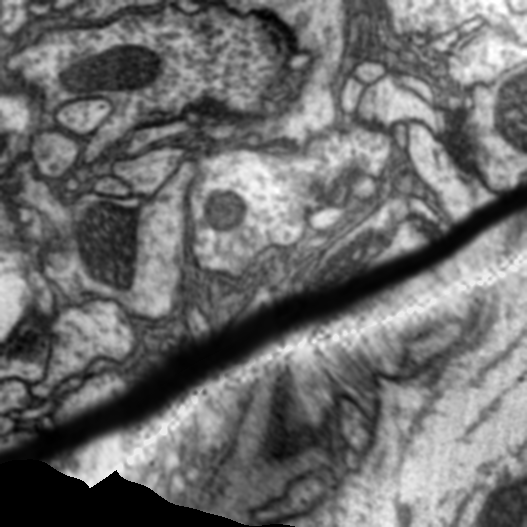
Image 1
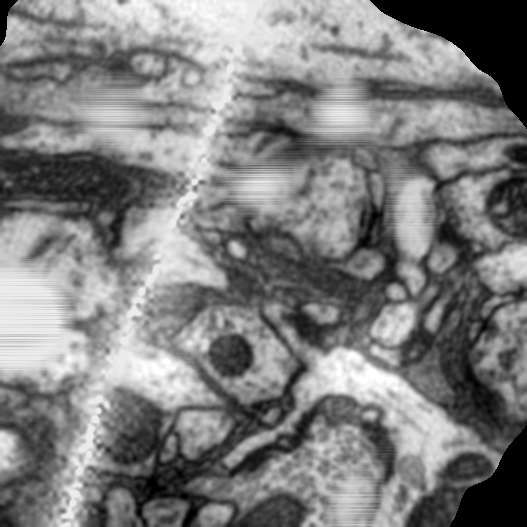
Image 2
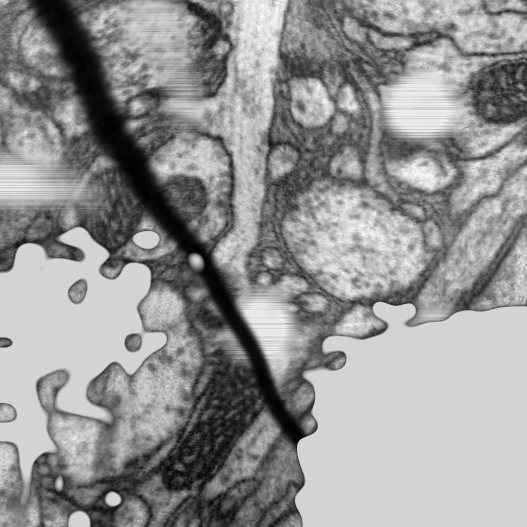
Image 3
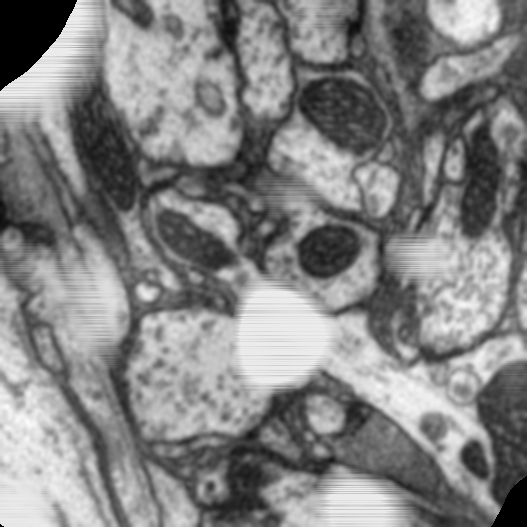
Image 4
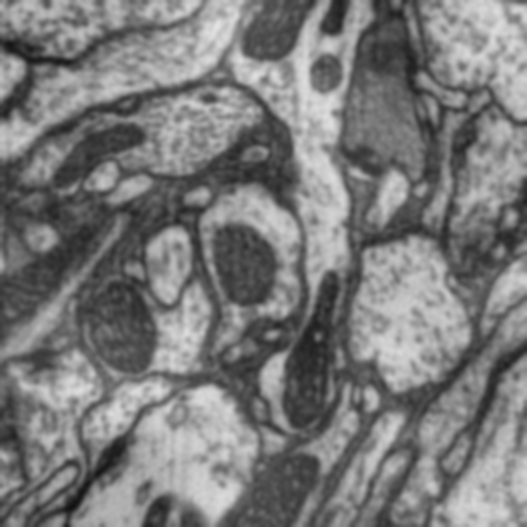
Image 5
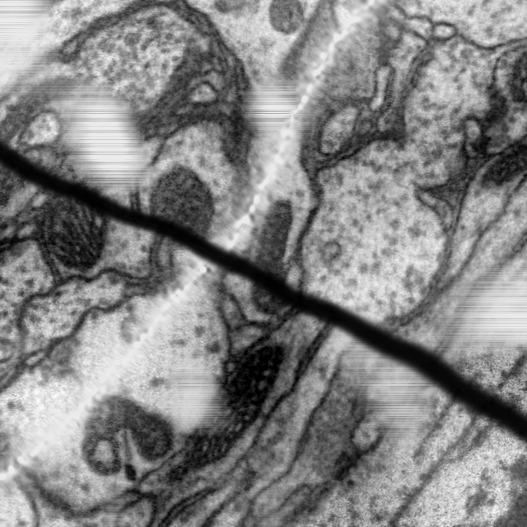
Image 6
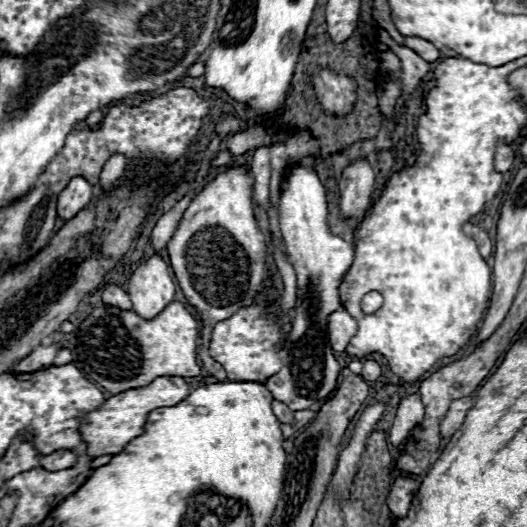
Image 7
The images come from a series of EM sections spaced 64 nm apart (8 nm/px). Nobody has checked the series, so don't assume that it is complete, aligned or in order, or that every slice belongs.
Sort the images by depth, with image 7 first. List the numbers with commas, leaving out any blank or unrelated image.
7, 6, 5, 4, 3, 2, 1

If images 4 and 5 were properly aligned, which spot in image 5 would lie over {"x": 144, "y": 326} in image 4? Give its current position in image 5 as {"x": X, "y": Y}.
{"x": 396, "y": 382}

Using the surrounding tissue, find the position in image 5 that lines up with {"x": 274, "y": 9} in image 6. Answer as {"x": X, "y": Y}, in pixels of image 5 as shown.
{"x": 315, "y": 70}

